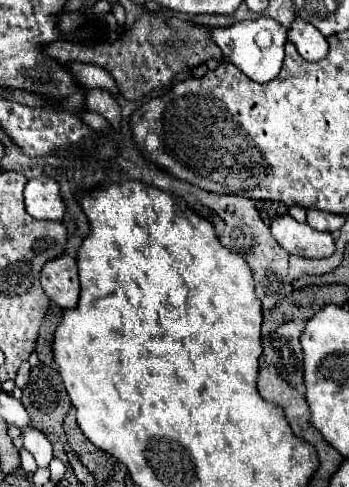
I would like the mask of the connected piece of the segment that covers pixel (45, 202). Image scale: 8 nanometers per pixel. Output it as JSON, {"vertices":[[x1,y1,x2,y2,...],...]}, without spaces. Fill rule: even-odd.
{"vertices":[[50,177,30,179,24,189,24,201,26,201,26,211,36,219,60,221,64,217,60,187]]}

